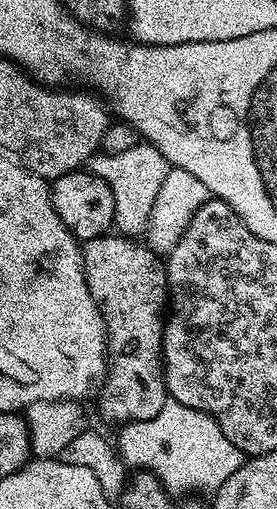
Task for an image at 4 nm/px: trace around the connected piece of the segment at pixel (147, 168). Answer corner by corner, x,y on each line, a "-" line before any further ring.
139,142
119,154
97,152
89,157
84,166
87,171
106,182
112,190
114,228
121,235
141,235
150,220
152,206
170,169
162,152
151,144

